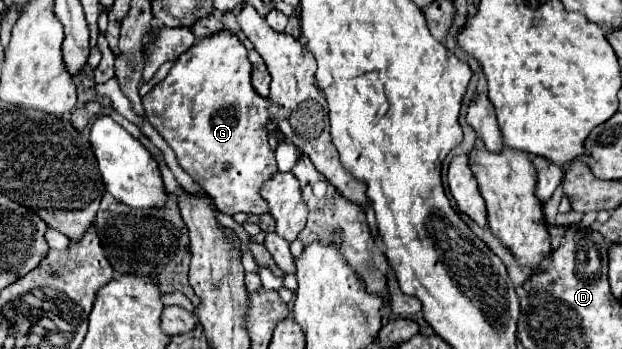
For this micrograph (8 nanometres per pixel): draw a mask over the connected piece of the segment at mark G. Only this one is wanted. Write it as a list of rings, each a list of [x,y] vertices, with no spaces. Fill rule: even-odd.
[[[221,30],[213,36],[201,38],[173,64],[171,72],[163,82],[159,82],[143,98],[145,116],[151,126],[165,138],[165,142],[175,150],[181,168],[213,198],[217,210],[223,214],[265,214],[269,212],[267,202],[259,196],[259,188],[277,170],[275,154],[267,142],[267,122],[269,122],[269,100],[261,98],[251,86],[251,62],[247,58],[247,48],[241,44],[235,32]]]

